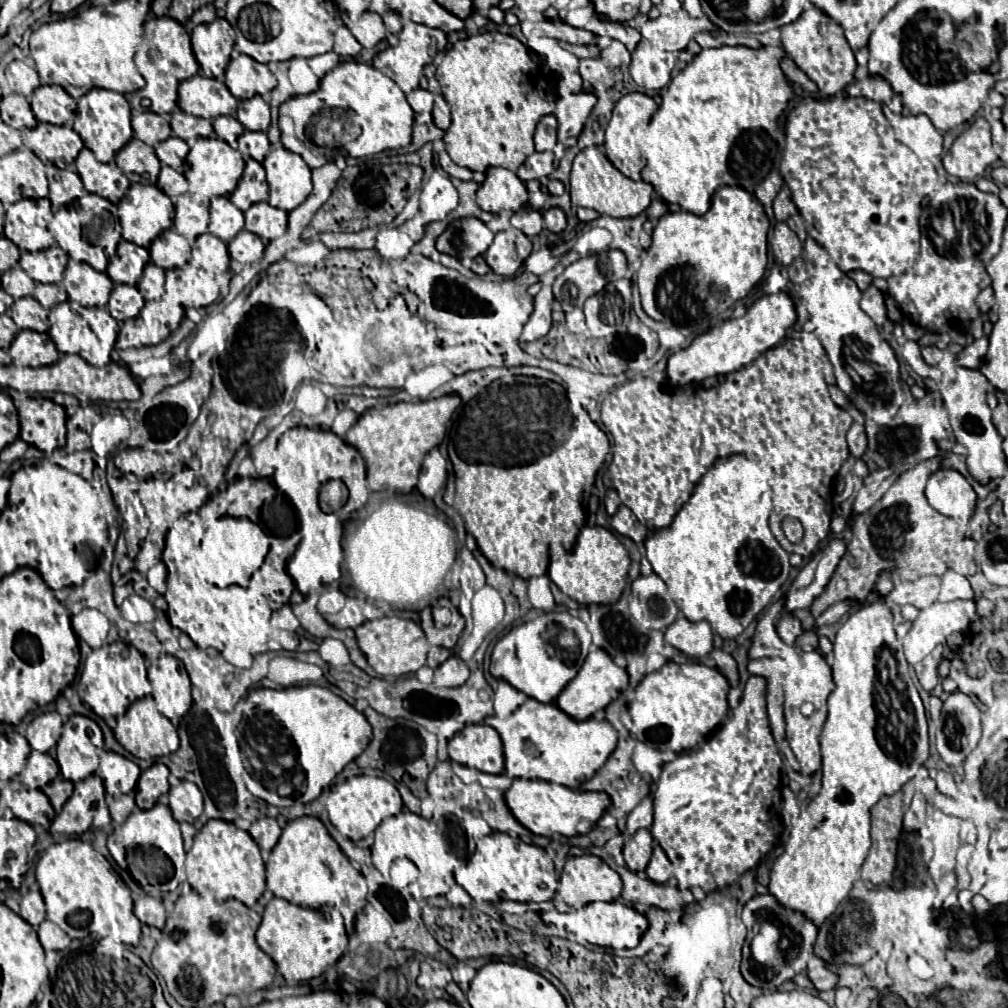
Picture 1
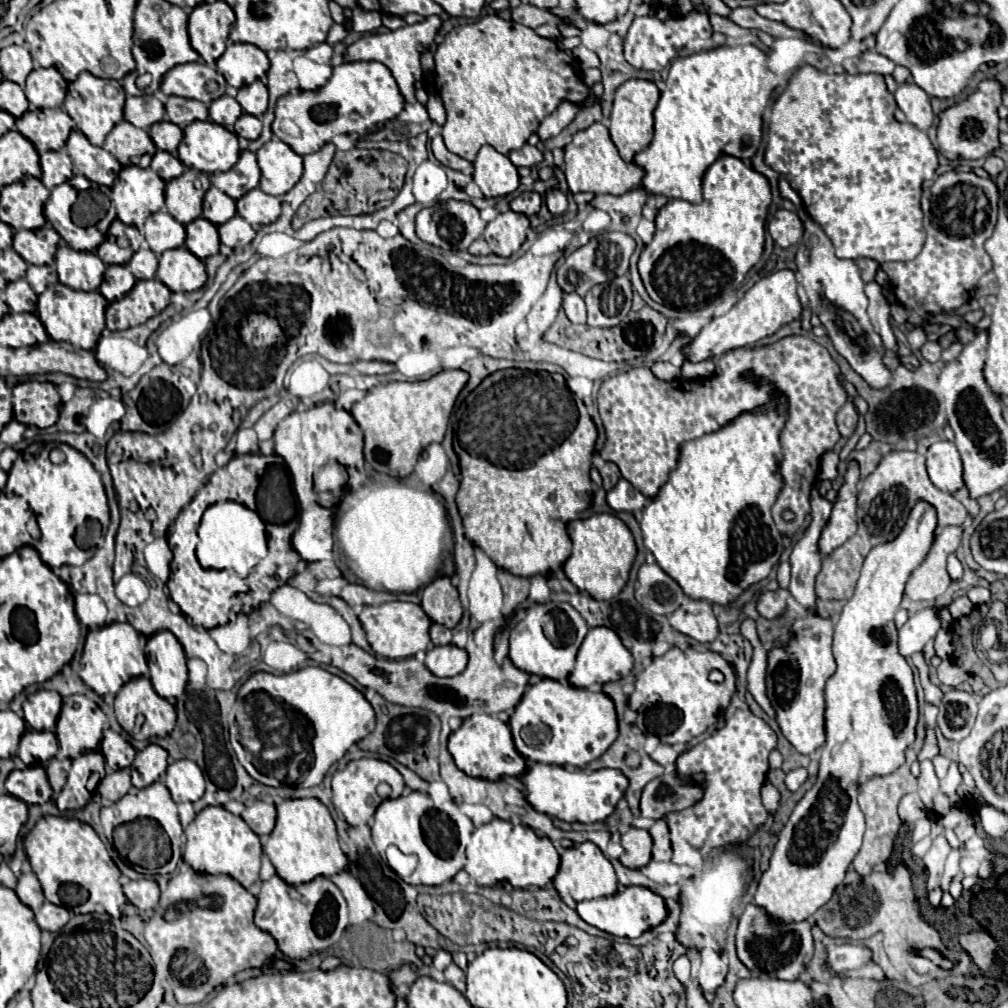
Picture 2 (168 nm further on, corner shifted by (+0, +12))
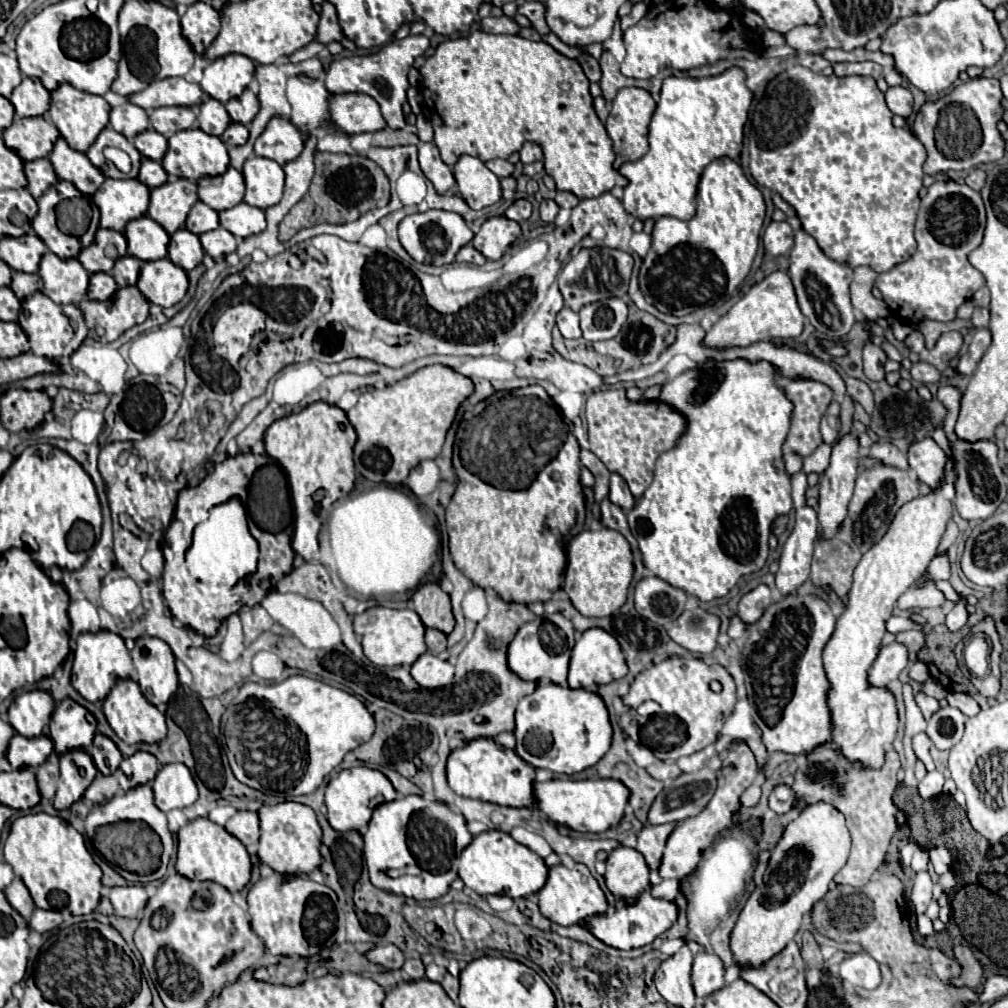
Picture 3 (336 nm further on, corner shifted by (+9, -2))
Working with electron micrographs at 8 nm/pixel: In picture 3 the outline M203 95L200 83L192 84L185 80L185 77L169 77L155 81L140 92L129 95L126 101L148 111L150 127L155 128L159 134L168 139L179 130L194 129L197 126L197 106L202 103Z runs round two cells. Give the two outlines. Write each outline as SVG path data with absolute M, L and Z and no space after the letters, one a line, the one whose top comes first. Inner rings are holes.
M169 77L155 81L147 88L135 92L126 101L150 111L164 106L190 106L197 108L202 103L204 92L200 83L191 83L185 77Z
M164 106L148 111L150 127L167 139L179 130L194 129L197 115L197 108L190 106Z

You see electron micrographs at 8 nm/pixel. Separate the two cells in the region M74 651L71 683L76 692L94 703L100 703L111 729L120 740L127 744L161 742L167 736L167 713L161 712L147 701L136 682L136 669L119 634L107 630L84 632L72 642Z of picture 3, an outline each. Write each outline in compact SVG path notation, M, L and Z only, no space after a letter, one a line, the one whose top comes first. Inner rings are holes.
M107 630L94 633L84 632L73 640L72 645L75 660L72 665L71 683L75 691L81 694L85 700L101 703L117 680L136 679L136 669L129 656L130 650L127 650L125 641L119 634L113 634Z
M136 679L117 680L100 705L111 729L115 731L120 740L129 745L145 742L153 744L161 742L167 736L167 713L161 712L154 704L147 701L147 698L141 693Z

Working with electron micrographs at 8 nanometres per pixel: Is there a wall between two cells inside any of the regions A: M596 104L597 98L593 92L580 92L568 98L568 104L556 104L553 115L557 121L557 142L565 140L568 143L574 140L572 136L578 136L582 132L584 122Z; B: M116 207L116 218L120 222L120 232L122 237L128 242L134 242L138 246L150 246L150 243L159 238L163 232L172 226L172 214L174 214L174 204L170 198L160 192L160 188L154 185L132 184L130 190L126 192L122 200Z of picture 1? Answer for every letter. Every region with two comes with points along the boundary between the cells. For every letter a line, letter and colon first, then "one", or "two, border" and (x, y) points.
A: one
B: one

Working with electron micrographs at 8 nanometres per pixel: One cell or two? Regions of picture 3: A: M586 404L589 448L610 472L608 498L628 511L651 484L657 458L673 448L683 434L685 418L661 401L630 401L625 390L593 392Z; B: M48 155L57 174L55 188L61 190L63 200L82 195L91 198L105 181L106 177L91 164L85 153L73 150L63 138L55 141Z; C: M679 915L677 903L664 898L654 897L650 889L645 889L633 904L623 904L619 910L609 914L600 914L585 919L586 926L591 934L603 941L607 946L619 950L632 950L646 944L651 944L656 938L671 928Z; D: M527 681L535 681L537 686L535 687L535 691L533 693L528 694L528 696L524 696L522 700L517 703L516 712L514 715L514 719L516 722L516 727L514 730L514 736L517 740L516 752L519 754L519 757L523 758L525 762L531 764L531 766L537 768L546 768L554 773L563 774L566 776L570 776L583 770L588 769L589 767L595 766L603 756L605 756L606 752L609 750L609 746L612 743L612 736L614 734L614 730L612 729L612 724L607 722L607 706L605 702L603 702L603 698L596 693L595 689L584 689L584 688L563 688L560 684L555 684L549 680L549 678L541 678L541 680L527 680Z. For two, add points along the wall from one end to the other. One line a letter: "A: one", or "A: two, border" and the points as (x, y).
A: two, border (610, 473), (615, 471), (623, 478), (635, 499)
B: two, border (57, 178), (60, 177), (70, 181), (85, 194)
C: one
D: one

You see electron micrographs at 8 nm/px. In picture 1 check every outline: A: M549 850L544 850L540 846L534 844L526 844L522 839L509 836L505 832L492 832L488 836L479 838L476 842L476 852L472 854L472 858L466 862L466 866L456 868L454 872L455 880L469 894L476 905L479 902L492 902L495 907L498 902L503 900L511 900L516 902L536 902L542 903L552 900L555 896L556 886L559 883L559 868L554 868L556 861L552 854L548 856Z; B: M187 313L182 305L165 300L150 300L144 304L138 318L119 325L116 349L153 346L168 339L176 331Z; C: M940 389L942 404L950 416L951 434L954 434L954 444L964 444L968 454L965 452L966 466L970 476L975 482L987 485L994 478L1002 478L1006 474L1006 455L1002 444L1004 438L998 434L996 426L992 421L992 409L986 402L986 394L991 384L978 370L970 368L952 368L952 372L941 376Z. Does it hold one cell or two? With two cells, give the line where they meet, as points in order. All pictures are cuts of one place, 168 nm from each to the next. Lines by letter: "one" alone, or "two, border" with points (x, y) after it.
A: one
B: one
C: one

